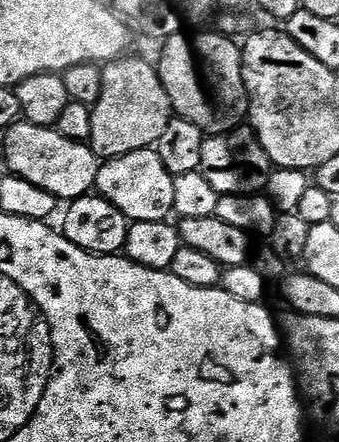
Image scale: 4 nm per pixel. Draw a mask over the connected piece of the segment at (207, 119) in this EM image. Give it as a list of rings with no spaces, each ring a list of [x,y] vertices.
[[[222,32],[215,34],[195,34],[186,38],[186,33],[172,34],[166,39],[163,51],[159,54],[157,69],[159,79],[171,101],[172,111],[178,117],[189,120],[189,124],[197,124],[204,135],[226,134],[240,125],[239,122],[248,117],[247,89],[243,79],[243,52],[240,43],[234,37]]]

